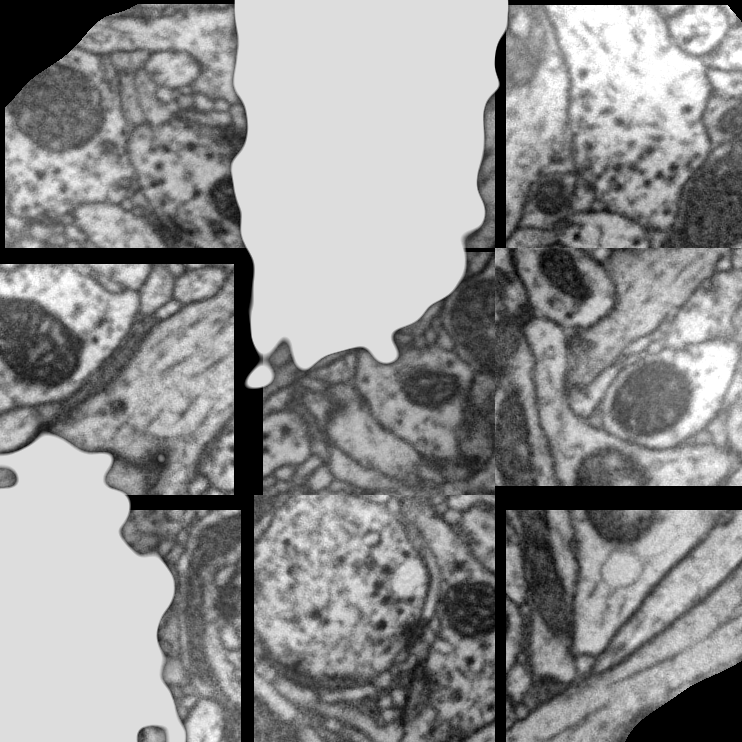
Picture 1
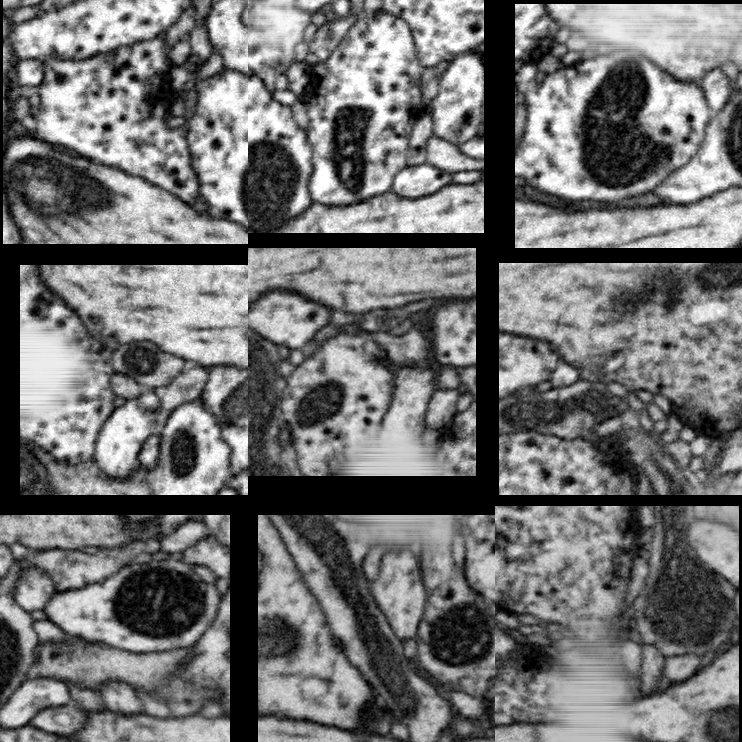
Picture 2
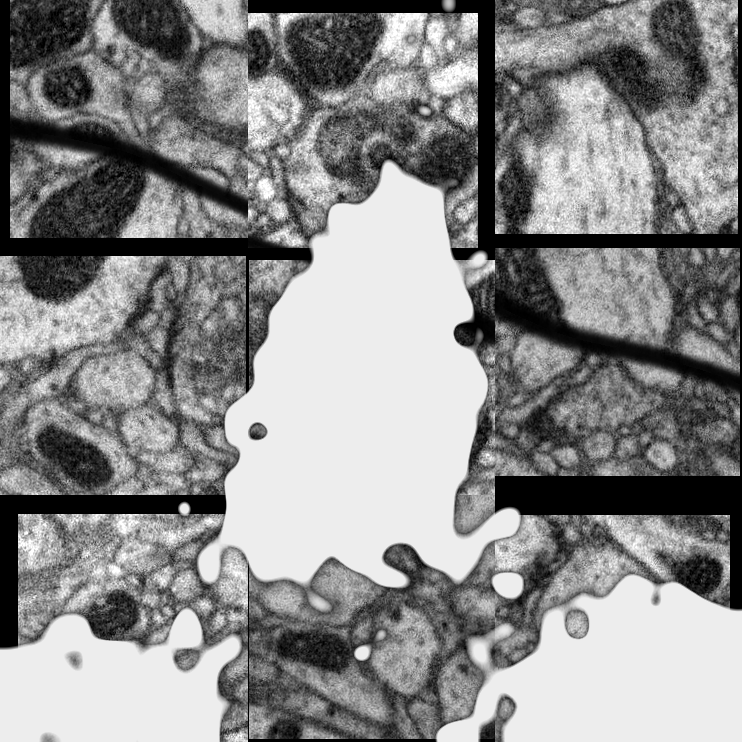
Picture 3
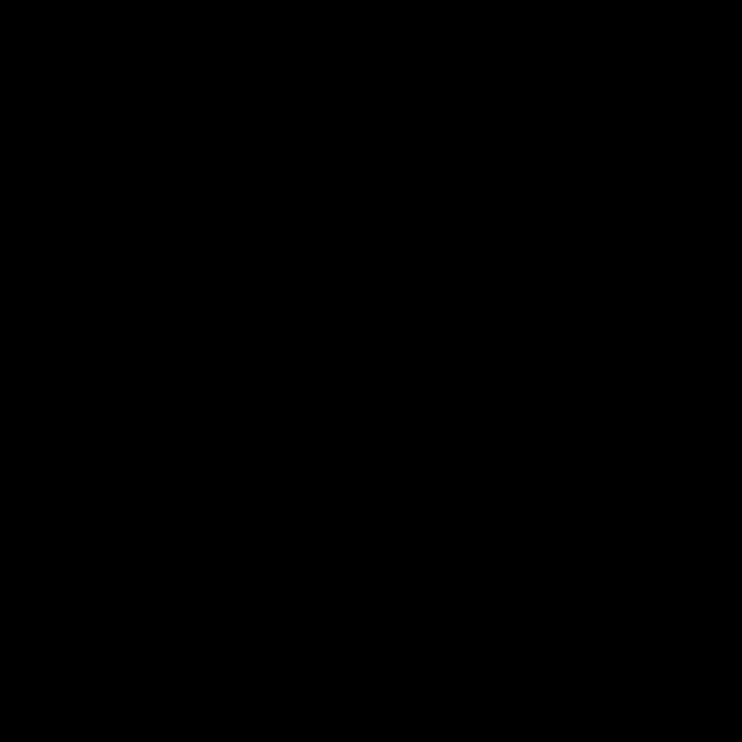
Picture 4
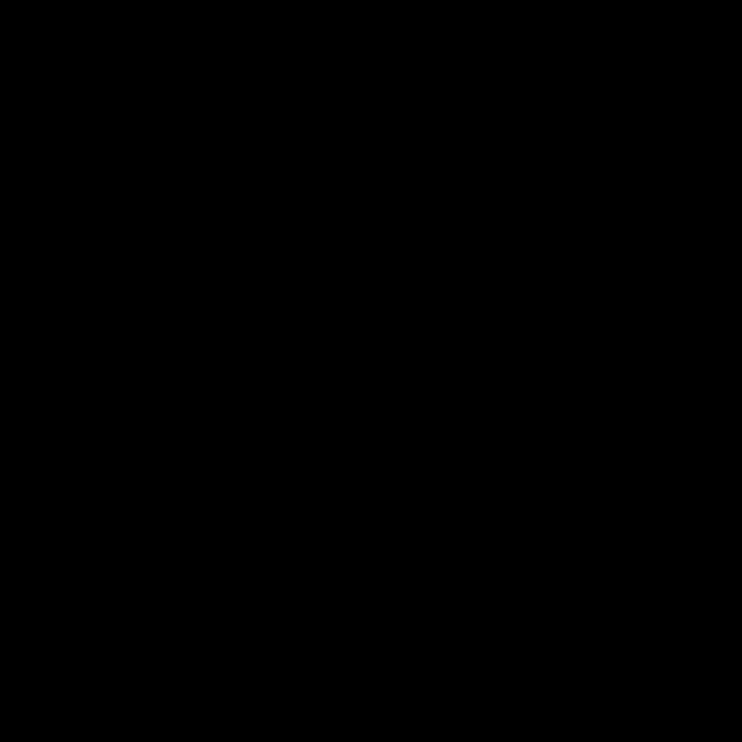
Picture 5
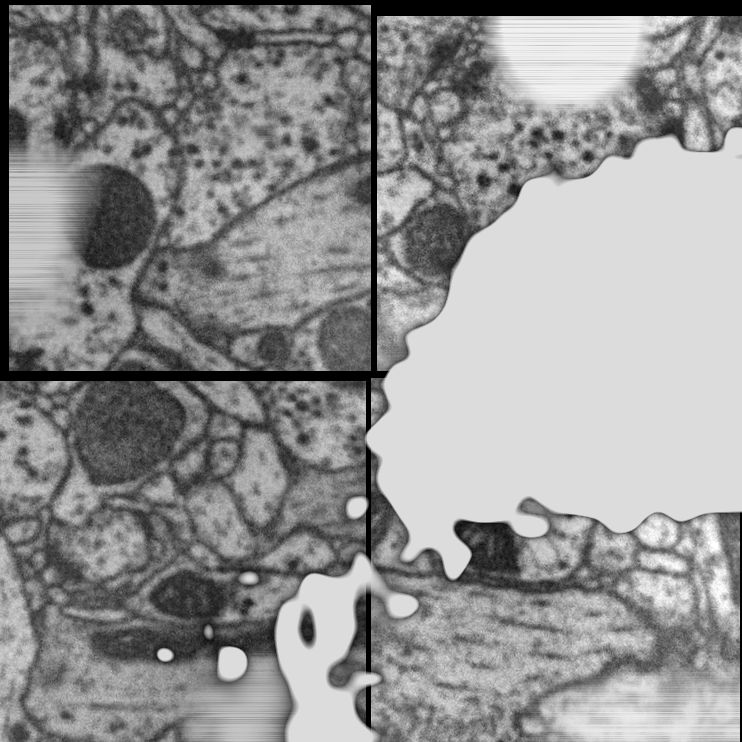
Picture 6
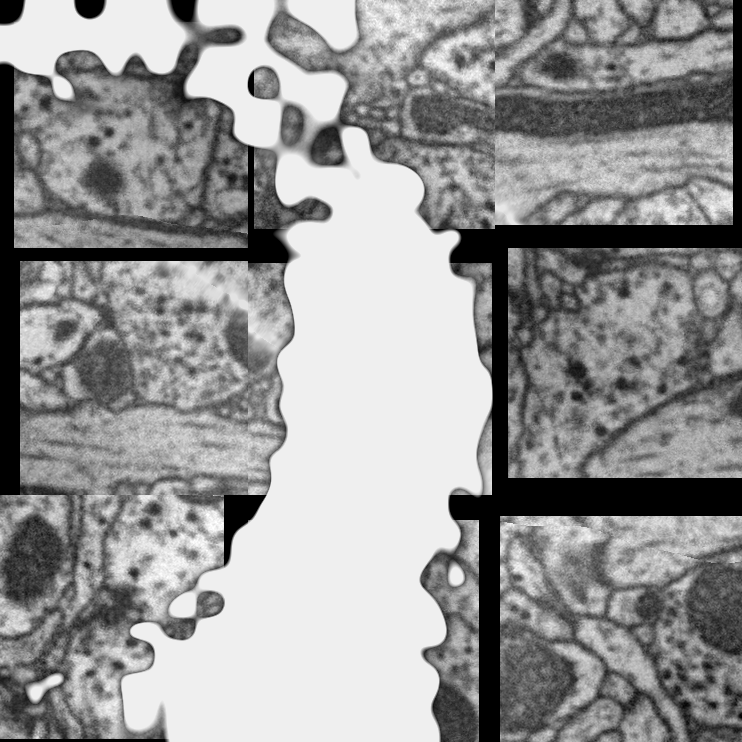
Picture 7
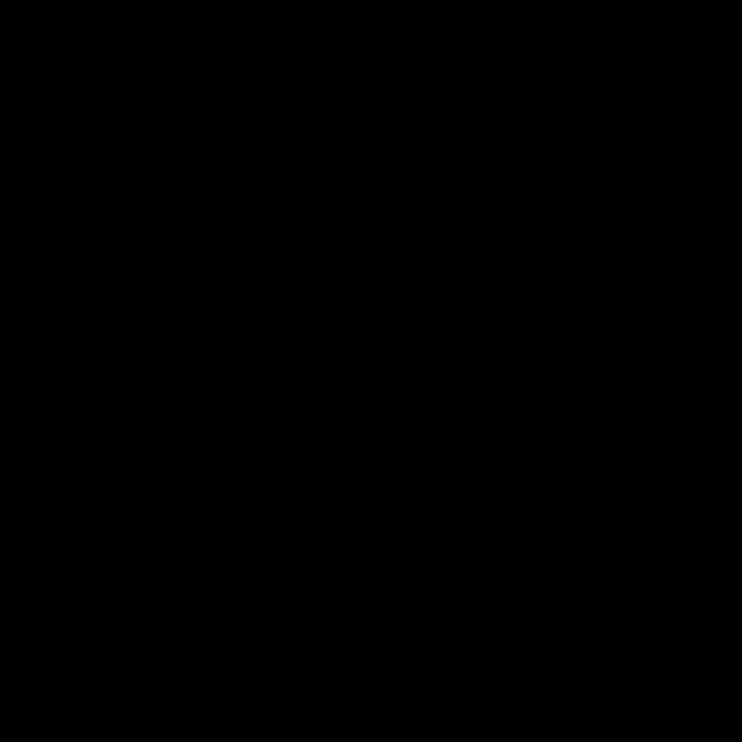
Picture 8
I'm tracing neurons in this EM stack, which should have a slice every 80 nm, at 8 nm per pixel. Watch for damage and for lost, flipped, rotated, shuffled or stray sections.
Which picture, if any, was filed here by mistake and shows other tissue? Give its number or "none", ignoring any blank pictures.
3

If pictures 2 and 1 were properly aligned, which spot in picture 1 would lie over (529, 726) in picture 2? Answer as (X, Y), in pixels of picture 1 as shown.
(474, 740)

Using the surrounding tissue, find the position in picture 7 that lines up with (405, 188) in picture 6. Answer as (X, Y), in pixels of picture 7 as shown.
(70, 315)

